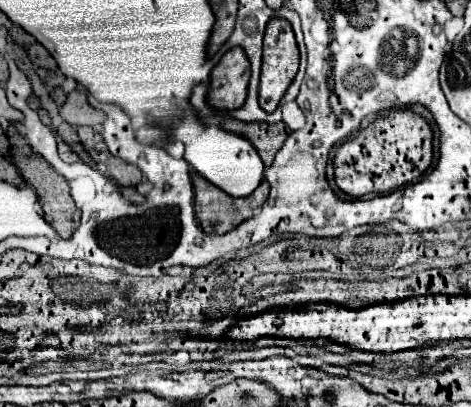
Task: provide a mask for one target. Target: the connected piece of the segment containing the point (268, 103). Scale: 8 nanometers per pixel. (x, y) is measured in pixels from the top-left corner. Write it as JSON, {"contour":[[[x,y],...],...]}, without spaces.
{"contour":[[[273,17],[273,19],[269,19],[269,27],[265,29],[263,67],[261,67],[261,83],[259,83],[259,105],[267,113],[277,109],[285,91],[289,89],[289,83],[295,79],[297,71],[299,71],[299,49],[297,49],[297,41],[295,41],[291,23],[287,19]]]}

